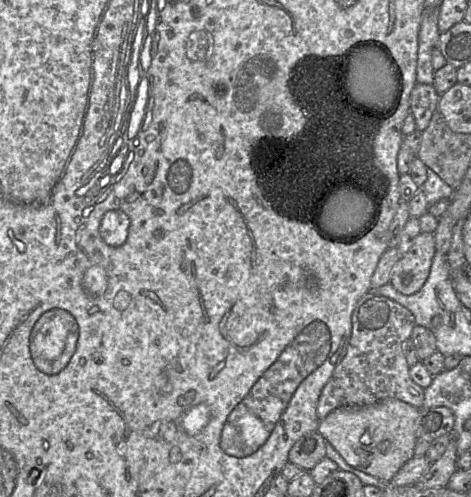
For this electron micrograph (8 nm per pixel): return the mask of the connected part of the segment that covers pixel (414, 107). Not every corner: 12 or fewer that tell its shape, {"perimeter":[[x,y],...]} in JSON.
{"perimeter":[[416,83],[410,112],[424,131],[438,109],[440,95],[433,84]]}

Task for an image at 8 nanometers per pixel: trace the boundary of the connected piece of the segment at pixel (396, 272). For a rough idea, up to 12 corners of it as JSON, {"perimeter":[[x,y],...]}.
{"perimeter":[[420,232],[395,263],[389,283],[419,291],[435,252],[434,233]]}

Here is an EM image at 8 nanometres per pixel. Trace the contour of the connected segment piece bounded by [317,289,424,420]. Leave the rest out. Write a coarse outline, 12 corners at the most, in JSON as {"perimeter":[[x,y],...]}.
{"perimeter":[[369,290],[317,417],[398,399],[423,407],[403,351],[416,325]]}

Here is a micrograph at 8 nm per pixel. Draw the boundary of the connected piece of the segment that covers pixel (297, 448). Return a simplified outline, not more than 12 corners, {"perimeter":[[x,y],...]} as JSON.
{"perimeter":[[317,430],[299,438],[289,462],[310,471],[326,456]]}

